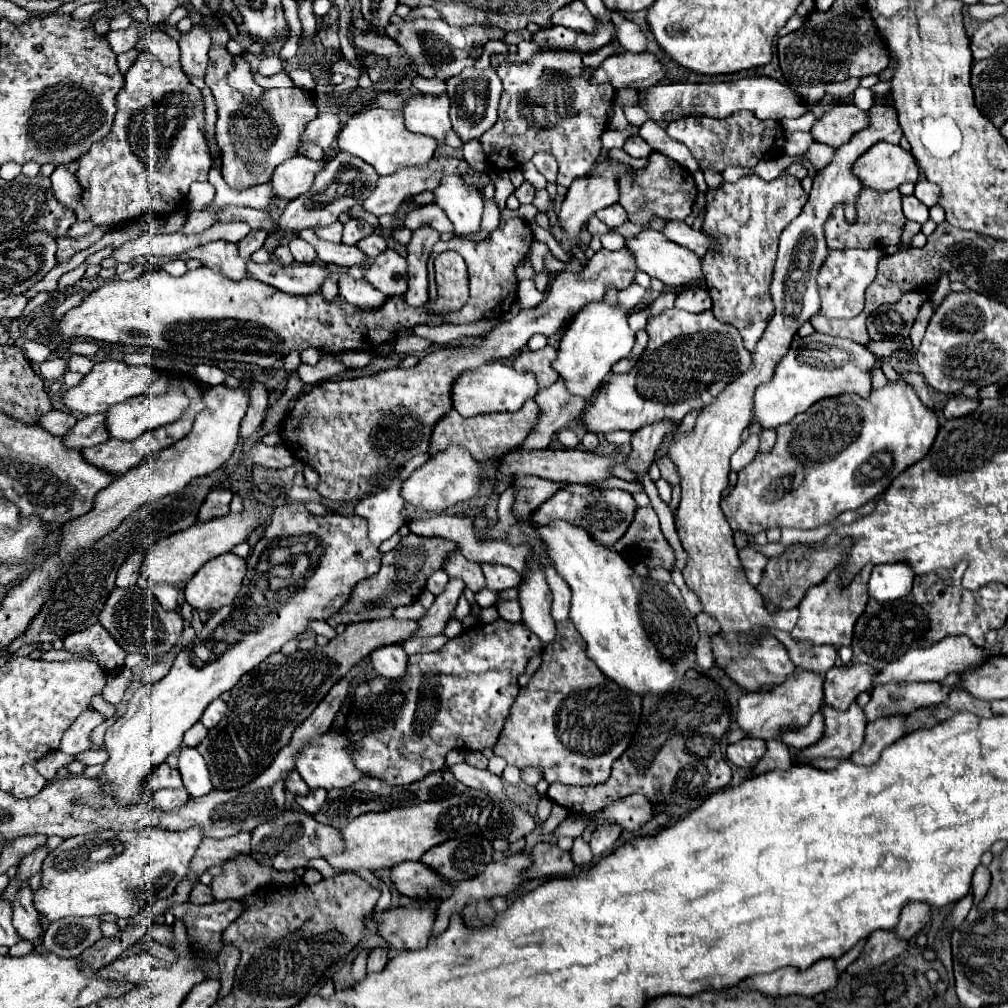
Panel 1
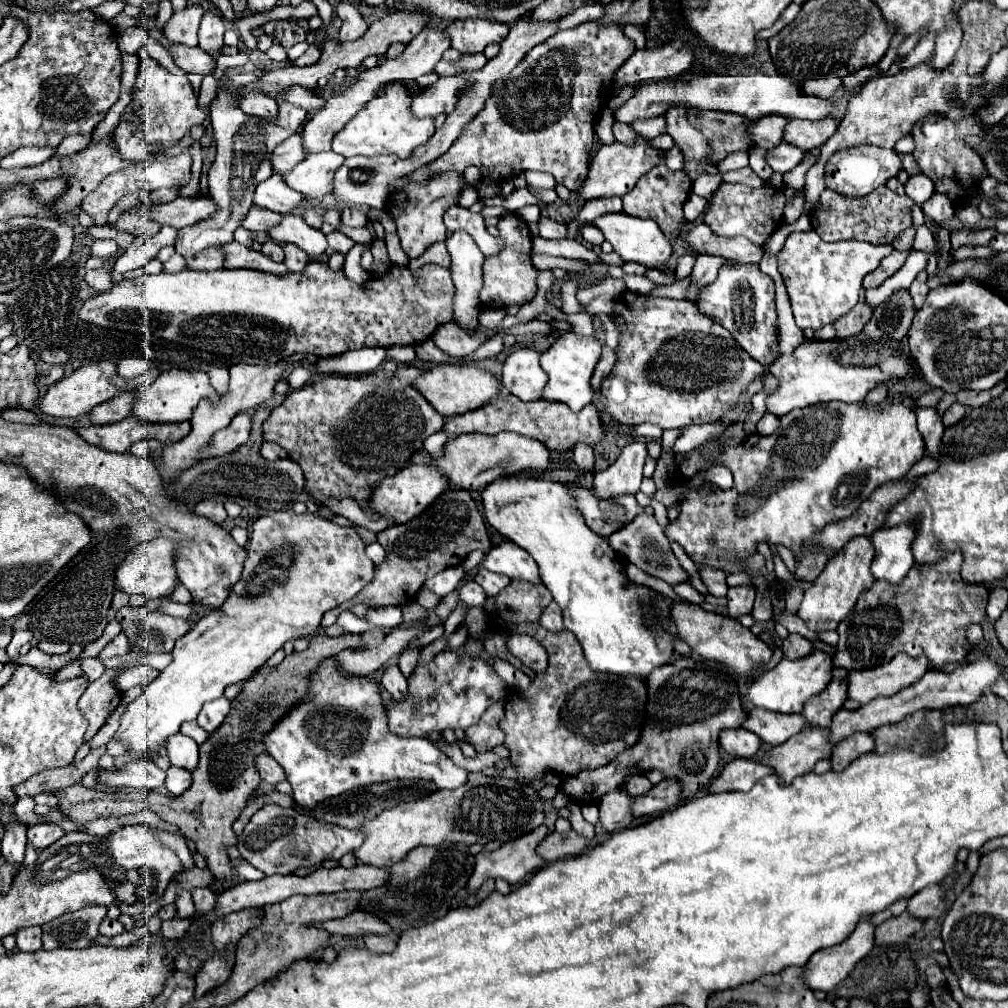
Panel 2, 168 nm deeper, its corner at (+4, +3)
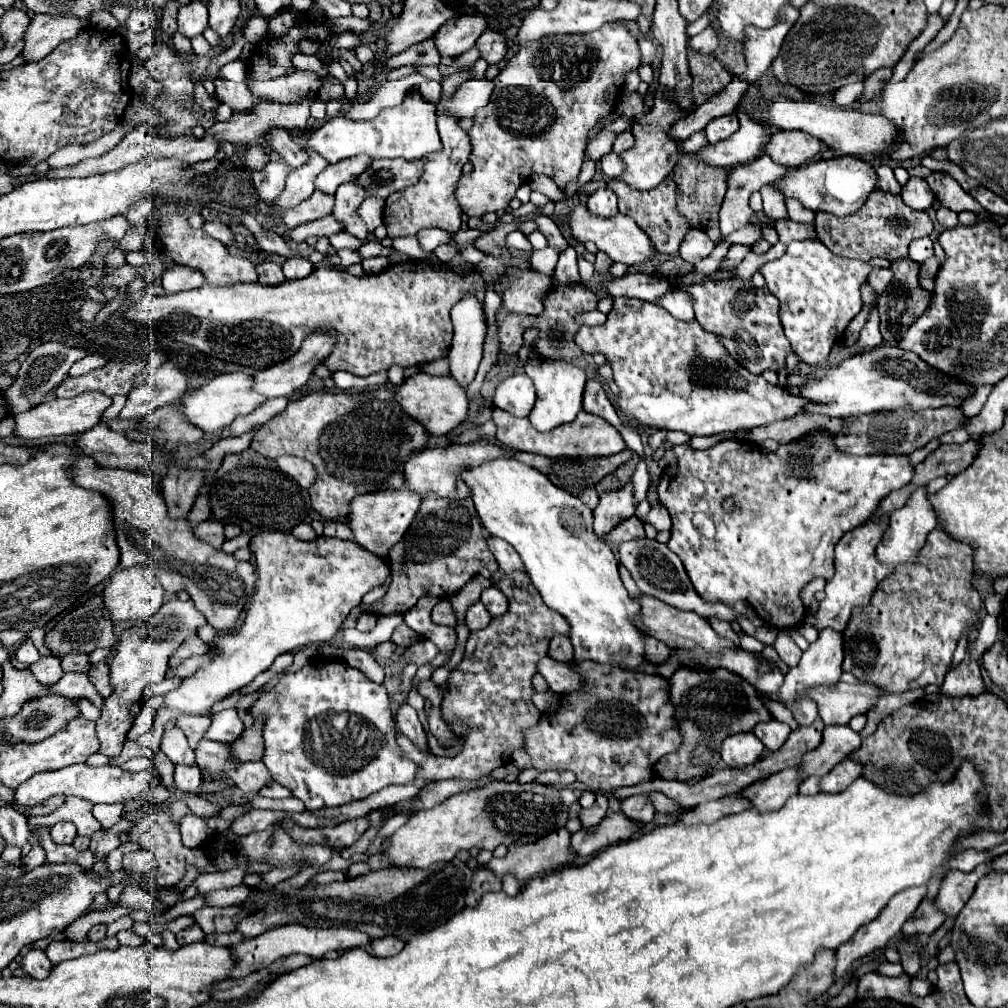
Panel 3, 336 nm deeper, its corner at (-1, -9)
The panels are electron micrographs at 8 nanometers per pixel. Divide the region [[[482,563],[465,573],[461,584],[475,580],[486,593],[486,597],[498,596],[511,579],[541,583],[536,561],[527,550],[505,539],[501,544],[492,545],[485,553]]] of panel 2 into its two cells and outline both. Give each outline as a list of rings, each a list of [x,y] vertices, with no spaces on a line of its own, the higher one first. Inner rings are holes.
[[[505,539],[501,544],[492,545],[485,553],[482,563],[468,573],[465,573],[461,584],[473,580],[481,569],[503,574],[511,579],[525,580],[531,583],[541,583],[536,561],[527,550],[523,550],[514,542]]]
[[[481,569],[473,580],[484,590],[486,597],[495,597],[510,584],[511,578],[503,574],[489,572],[487,569]]]

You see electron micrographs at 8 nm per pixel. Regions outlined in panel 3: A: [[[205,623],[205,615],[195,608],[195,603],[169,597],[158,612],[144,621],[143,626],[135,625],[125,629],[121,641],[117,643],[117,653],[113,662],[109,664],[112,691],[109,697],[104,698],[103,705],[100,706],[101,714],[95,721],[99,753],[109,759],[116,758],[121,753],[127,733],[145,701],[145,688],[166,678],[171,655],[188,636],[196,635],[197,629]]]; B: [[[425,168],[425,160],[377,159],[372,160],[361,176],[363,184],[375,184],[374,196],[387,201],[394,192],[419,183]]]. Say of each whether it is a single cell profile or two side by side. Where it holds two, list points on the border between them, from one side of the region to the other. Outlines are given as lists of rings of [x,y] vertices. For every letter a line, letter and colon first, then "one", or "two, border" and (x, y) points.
A: one
B: one

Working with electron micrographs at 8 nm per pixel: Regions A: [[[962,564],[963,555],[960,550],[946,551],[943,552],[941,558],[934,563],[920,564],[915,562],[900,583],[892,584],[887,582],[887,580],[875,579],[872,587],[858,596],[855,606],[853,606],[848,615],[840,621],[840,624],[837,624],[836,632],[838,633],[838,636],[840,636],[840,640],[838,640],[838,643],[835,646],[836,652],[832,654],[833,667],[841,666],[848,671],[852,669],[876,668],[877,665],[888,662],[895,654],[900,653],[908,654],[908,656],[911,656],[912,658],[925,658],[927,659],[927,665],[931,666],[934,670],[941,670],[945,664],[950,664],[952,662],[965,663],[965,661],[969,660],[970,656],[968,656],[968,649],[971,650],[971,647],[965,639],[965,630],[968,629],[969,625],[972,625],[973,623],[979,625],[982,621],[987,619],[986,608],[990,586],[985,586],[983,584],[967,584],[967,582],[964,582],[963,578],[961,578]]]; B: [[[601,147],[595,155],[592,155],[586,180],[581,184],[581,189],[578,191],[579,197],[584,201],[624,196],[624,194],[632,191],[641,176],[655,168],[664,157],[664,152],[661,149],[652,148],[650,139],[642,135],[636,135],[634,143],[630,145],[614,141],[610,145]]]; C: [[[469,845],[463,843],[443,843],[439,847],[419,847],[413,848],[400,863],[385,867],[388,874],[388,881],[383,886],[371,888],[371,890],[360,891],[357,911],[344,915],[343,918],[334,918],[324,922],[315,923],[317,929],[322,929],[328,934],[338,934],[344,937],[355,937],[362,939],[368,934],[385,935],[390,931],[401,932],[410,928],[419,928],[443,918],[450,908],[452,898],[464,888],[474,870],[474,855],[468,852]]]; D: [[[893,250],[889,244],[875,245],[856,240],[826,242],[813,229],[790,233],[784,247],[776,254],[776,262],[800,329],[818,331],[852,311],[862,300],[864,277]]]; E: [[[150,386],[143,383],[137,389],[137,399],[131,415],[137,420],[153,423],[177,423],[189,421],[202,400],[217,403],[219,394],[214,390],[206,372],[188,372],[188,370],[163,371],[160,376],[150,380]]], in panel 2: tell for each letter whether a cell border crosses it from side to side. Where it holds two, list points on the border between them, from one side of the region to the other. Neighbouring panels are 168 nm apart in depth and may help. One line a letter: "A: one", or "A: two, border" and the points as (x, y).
A: one
B: one
C: two, border (357, 910), (360, 909), (374, 914), (393, 930)
D: one
E: one

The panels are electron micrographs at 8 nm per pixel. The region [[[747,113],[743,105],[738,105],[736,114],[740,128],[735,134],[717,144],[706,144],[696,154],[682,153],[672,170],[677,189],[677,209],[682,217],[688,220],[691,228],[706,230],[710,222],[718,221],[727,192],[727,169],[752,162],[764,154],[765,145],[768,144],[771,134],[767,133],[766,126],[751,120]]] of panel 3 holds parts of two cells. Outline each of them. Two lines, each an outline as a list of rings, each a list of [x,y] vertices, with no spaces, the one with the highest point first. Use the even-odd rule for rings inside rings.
[[[738,105],[736,114],[740,128],[729,138],[717,143],[706,144],[698,151],[698,156],[707,164],[721,168],[731,168],[756,160],[764,154],[770,139],[766,126],[751,120],[743,105]]]
[[[682,153],[672,170],[677,189],[677,209],[688,220],[691,228],[706,230],[708,224],[718,221],[722,202],[726,197],[728,170],[707,164],[698,153]]]

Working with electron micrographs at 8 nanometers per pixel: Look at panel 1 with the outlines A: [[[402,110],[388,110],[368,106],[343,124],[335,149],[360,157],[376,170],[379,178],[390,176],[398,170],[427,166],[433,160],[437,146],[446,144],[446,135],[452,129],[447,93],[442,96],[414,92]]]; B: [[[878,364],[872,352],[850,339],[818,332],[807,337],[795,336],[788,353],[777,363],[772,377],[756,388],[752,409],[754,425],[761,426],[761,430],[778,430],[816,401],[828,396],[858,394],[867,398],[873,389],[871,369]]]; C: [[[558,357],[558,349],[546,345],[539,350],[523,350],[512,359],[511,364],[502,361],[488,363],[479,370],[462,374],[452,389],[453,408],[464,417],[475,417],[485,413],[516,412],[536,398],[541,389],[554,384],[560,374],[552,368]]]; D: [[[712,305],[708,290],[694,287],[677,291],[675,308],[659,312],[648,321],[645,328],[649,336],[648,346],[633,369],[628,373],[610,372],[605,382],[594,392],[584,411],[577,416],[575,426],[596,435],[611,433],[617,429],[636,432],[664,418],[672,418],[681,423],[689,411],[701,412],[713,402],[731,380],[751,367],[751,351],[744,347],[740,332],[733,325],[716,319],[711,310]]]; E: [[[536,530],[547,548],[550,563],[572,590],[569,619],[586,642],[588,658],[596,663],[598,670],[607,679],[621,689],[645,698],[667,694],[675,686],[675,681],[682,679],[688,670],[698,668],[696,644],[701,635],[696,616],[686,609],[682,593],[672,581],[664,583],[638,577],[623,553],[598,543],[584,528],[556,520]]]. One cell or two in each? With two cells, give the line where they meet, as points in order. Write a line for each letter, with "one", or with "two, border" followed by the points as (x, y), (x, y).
A: two, border (401, 110), (403, 123), (409, 130), (427, 135), (437, 145)
B: one
C: two, border (512, 363), (517, 370), (532, 372), (541, 388)
D: two, border (674, 309), (689, 312), (710, 310)
E: one

